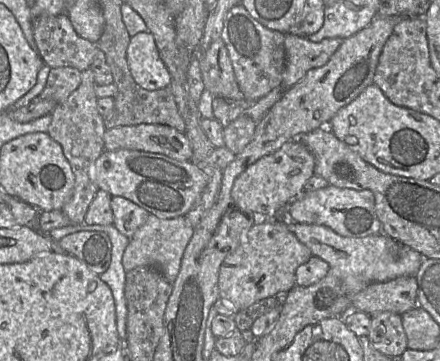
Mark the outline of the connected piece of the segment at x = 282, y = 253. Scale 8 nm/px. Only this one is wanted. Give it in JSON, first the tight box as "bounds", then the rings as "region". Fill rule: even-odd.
{"bounds":[219,218,312,311],"region":[[[283,218],[253,224],[241,236],[239,246],[222,262],[219,270],[219,296],[238,311],[267,297],[283,297],[296,286],[295,271],[312,256],[289,230]]]}

